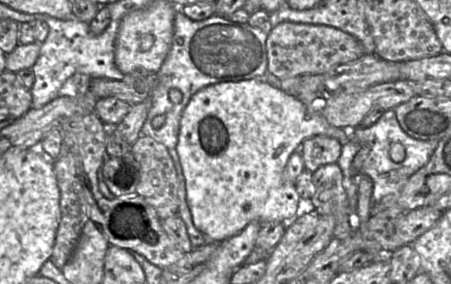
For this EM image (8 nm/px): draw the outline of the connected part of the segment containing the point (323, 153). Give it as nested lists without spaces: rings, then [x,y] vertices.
[[[324,135],[306,139],[299,148],[305,169],[314,172],[323,165],[336,163],[342,145],[339,140]]]

